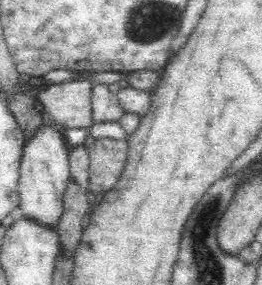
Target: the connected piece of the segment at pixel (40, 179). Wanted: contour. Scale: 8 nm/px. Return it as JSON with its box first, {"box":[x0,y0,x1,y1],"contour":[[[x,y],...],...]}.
{"box":[19,123,70,229],"contour":[[[42,123],[31,137],[26,139],[20,161],[19,209],[24,218],[35,218],[37,222],[56,229],[63,211],[63,198],[70,181],[70,144],[64,137],[64,129]]]}

